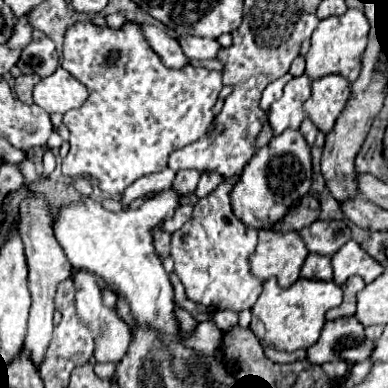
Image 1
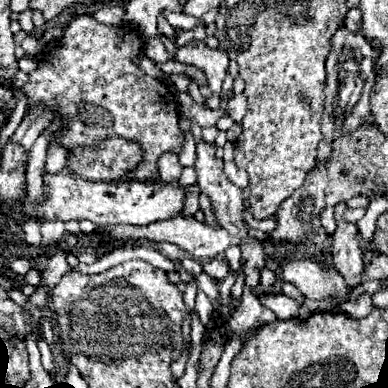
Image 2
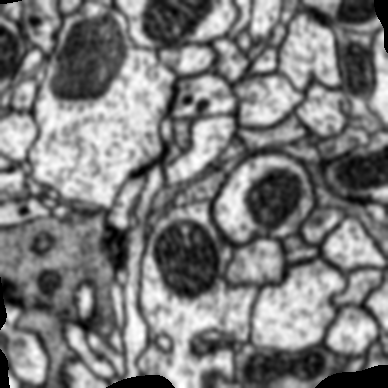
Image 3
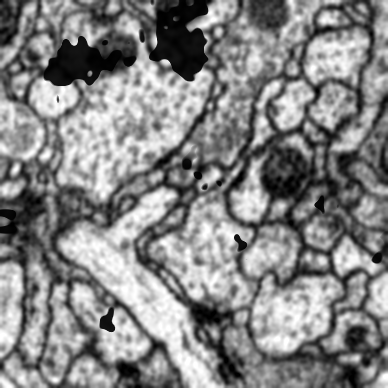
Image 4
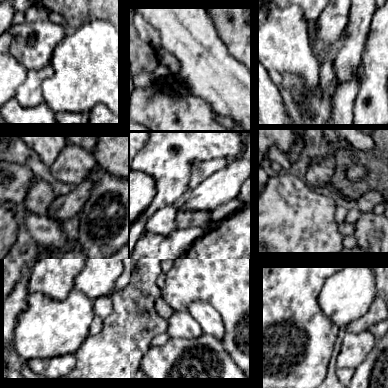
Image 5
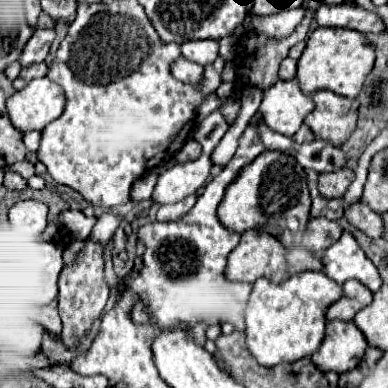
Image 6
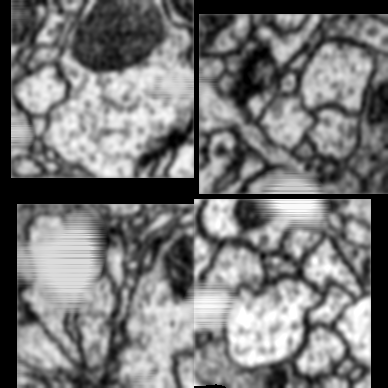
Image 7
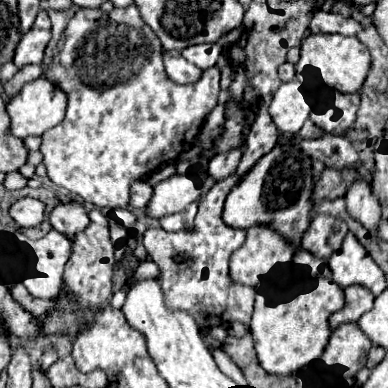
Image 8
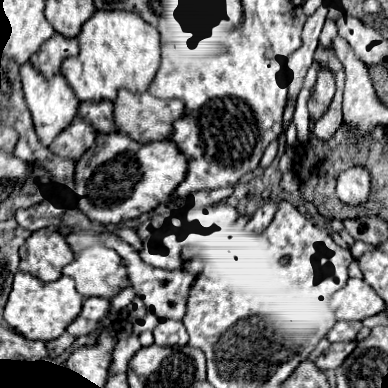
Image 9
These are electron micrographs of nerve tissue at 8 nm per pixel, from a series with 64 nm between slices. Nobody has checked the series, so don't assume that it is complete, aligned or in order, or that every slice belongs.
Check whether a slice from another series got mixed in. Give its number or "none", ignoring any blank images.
2

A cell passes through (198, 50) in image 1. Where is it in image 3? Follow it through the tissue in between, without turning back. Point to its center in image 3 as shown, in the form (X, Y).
(190, 59)

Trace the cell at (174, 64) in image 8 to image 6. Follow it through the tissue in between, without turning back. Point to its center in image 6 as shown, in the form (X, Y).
(184, 70)

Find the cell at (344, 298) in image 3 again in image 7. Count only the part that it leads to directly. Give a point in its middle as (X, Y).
(336, 300)

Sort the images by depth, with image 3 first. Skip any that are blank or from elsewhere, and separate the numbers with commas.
3, 9, 7, 6, 8, 5, 4, 1

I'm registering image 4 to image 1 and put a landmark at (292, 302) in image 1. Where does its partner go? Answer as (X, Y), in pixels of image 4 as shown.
(296, 296)

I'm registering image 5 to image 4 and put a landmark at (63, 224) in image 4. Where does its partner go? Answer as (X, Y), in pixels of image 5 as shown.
(317, 166)

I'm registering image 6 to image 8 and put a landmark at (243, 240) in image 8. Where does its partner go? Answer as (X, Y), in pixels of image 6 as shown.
(243, 237)

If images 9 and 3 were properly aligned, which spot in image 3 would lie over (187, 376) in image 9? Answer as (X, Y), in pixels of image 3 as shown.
(149, 19)

